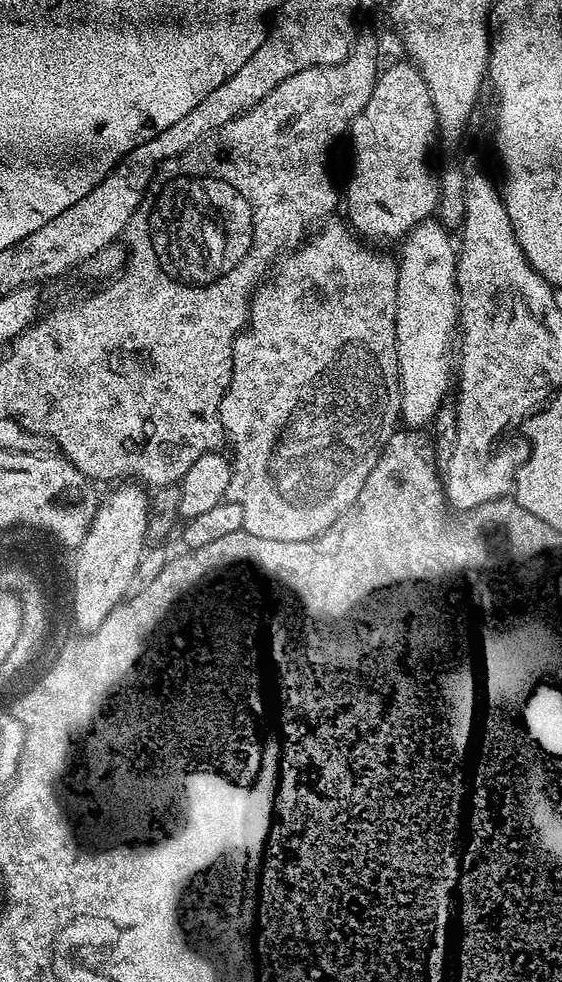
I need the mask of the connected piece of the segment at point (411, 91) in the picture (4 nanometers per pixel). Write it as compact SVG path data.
M403 63L392 64L385 72L383 69L377 75L370 98L352 120L352 177L349 178L348 185L342 188L342 206L344 202L344 208L348 211L347 223L357 233L365 232L368 236L395 242L417 223L433 215L437 197L433 169L430 167L430 157L428 158L432 135L435 137L438 132L436 111L429 100L428 88L425 87L419 72L411 63Z

